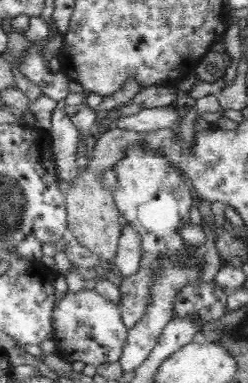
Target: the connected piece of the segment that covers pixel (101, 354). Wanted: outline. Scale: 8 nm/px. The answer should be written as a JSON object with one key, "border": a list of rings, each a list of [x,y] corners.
{"border":[[[95,289],[67,292],[52,310],[52,323],[58,347],[56,354],[70,364],[83,362],[97,367],[120,359],[130,329],[123,322],[118,305]]]}

